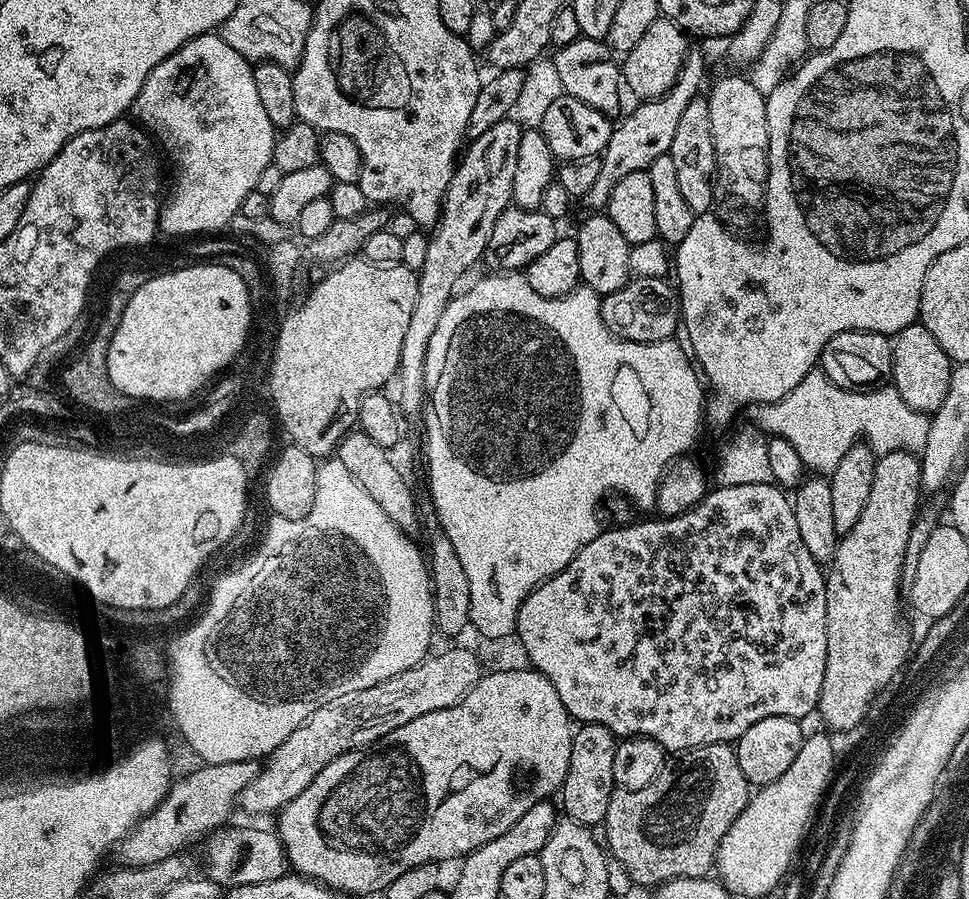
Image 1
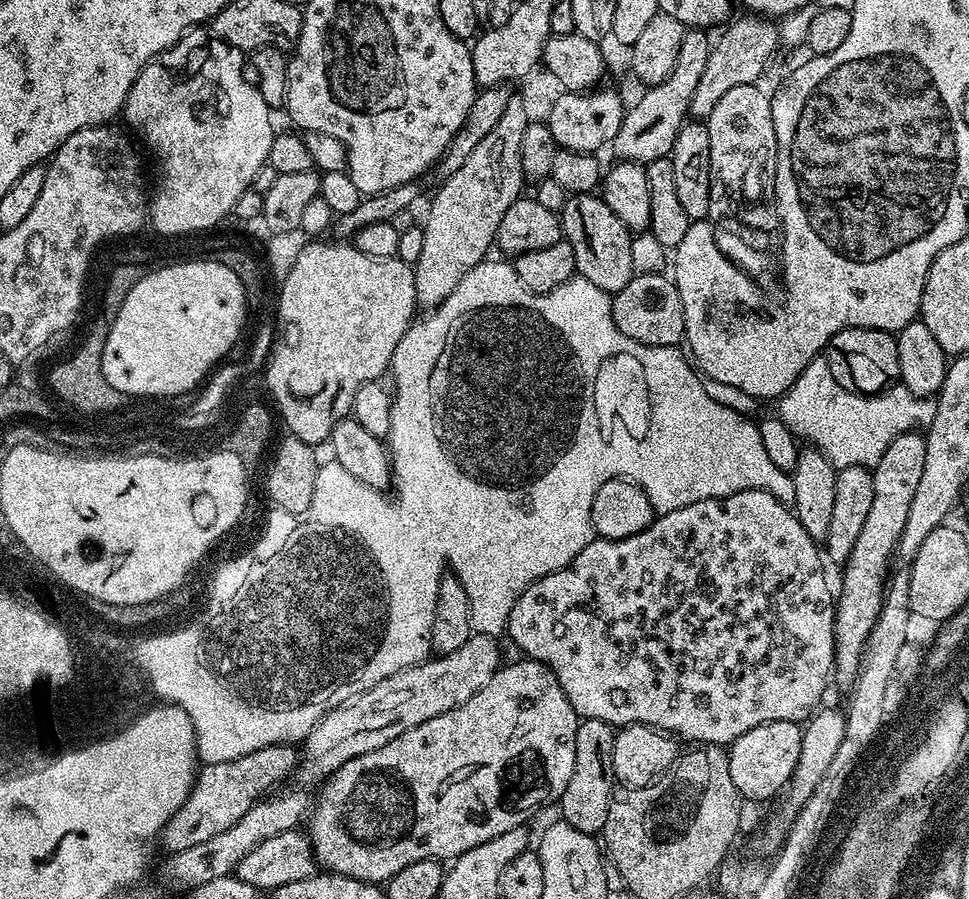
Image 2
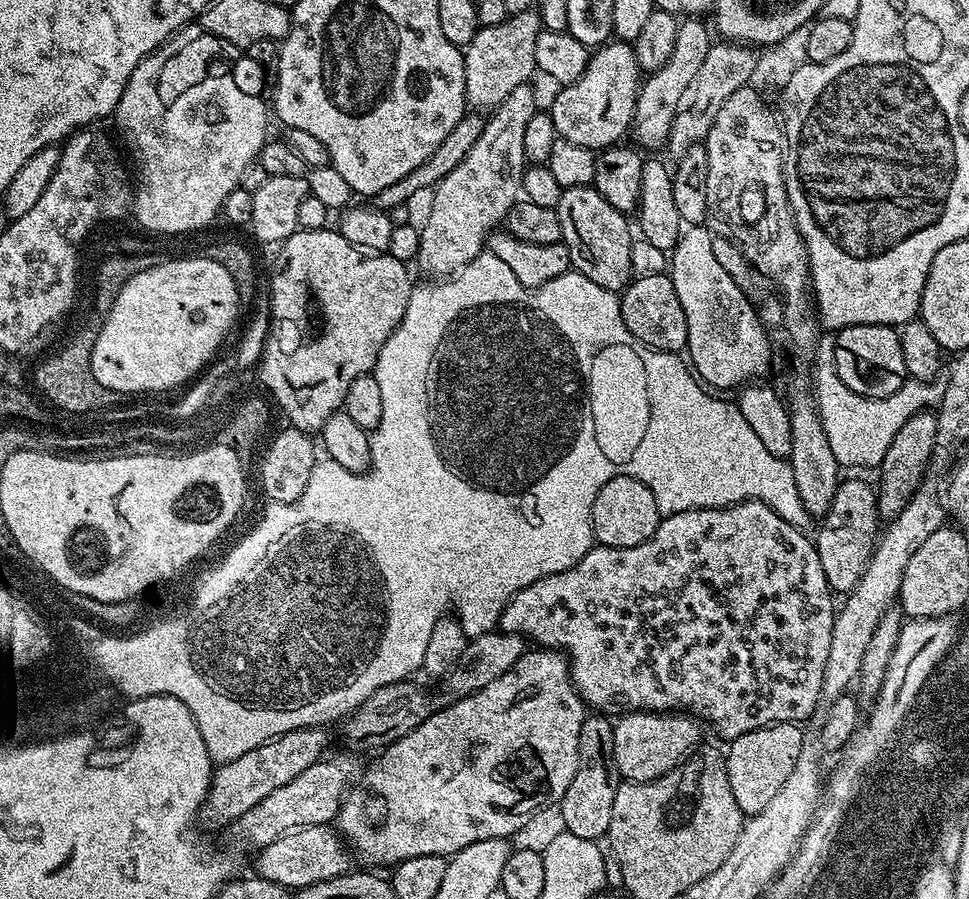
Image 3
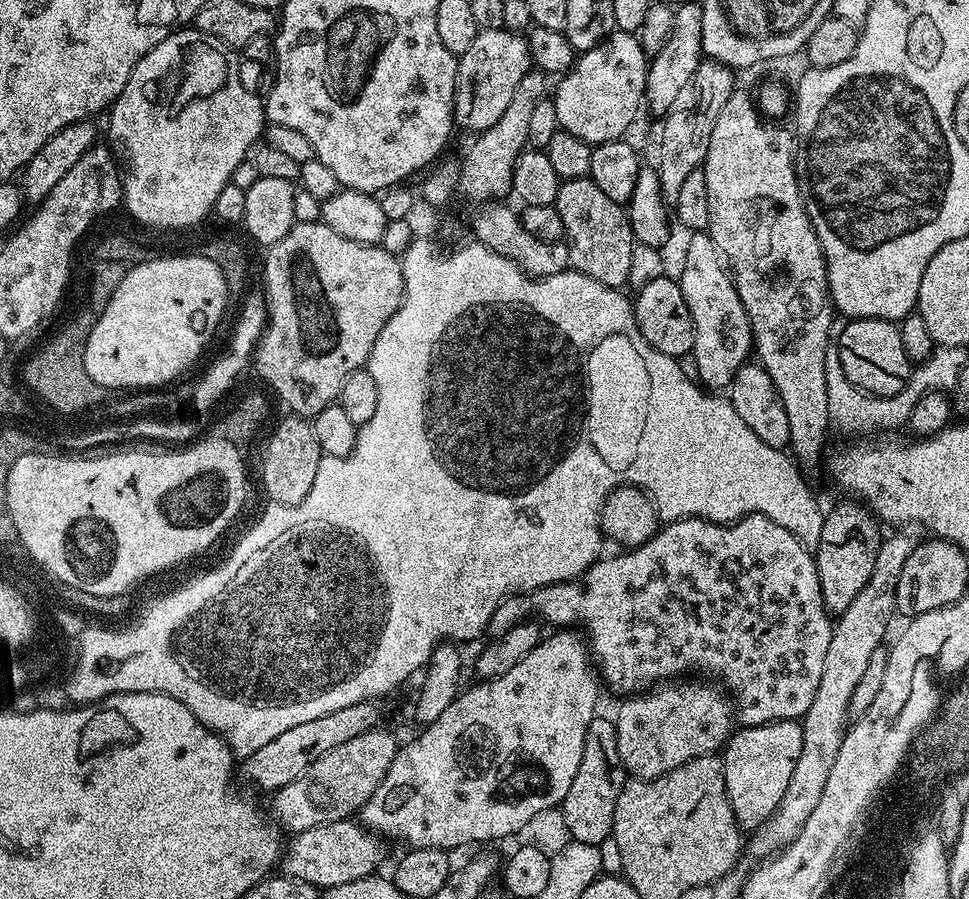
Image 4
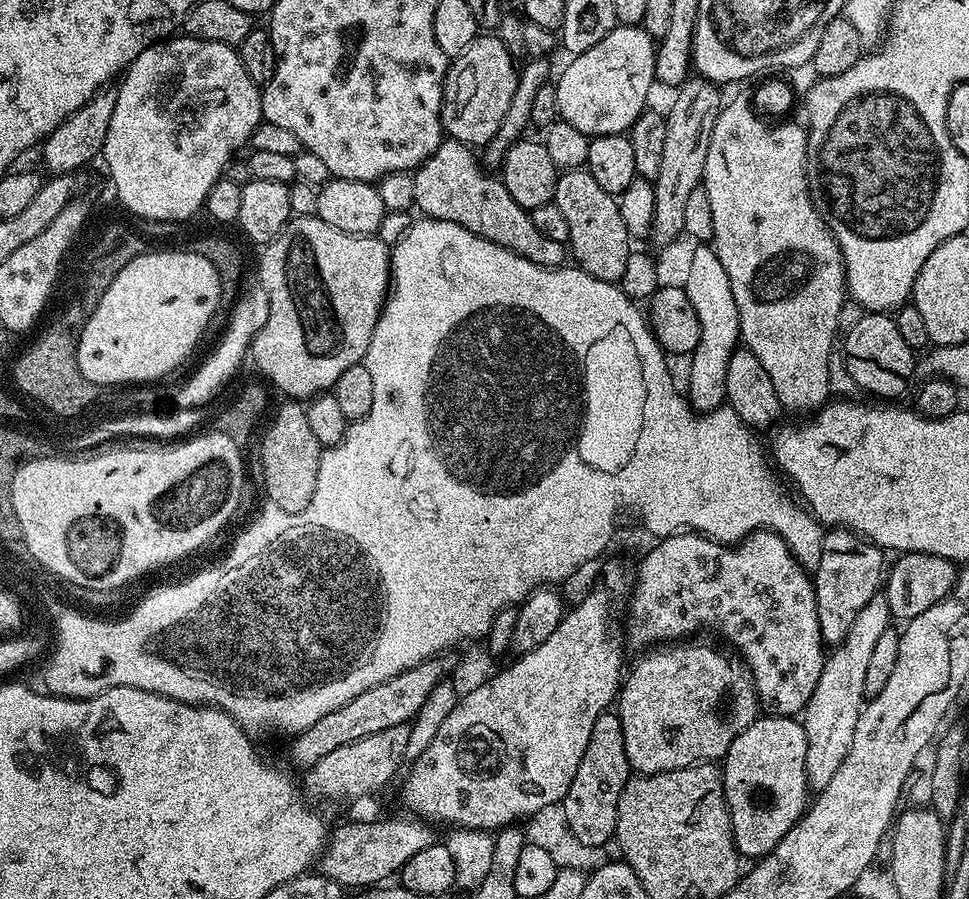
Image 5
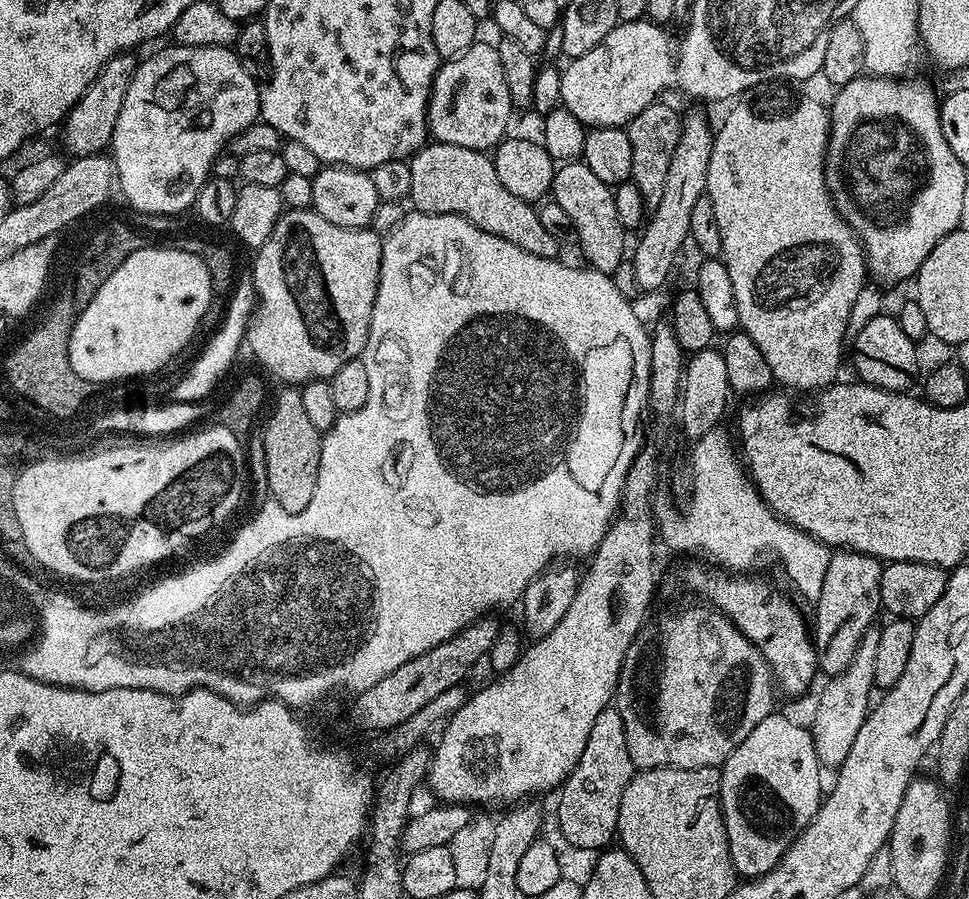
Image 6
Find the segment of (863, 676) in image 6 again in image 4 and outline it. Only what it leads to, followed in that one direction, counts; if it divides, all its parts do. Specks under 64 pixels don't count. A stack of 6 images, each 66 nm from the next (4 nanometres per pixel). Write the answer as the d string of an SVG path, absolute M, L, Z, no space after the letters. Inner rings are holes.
M892 536L881 539L878 558L874 561L874 574L870 574L870 582L862 588L862 594L850 602L844 612L839 613L832 629L830 647L826 650L826 663L822 665L822 678L818 681L818 690L814 693L814 702L810 702L810 710L802 718L802 754L798 754L798 762L794 766L794 774L790 774L790 786L786 786L786 794L778 806L778 810L766 823L751 833L752 841L747 841L746 848L759 858L768 858L785 848L806 826L806 818L818 806L818 798L822 798L822 790L826 787L826 778L830 778L830 769L834 767L834 758L838 758L838 750L842 746L842 738L850 724L848 707L850 694L854 694L854 686L862 682L862 674L870 662L870 654L885 643L884 635L888 632L888 623L897 615L896 591L898 578L902 574L902 566L906 566L906 558L916 549L917 541L908 536Z

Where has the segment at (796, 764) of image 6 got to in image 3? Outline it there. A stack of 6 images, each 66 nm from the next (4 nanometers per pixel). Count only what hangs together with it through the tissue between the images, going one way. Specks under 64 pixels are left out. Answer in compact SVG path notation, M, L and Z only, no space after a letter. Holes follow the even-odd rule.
M799 723L768 724L765 728L750 730L727 745L726 759L730 790L734 790L734 802L744 811L745 817L758 814L772 801L774 794L786 783L786 778L798 762L798 754L806 739Z

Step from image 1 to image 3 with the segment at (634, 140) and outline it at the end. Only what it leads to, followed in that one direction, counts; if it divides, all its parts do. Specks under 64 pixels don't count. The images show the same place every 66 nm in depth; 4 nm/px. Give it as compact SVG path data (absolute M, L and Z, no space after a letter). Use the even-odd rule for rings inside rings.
M684 18L680 20L680 25L678 26L678 35L676 38L676 41L674 41L674 49L673 49L673 53L670 54L670 59L668 62L666 62L666 64L662 67L659 68L658 71L651 73L642 83L641 83L641 88L640 90L637 92L637 98L636 98L636 106L635 106L635 118L633 120L633 127L632 127L632 136L634 138L636 138L637 142L635 141L635 143L639 146L639 147L646 147L646 148L654 148L658 145L660 145L660 147L667 141L667 138L669 136L669 132L670 132L670 126L673 125L673 118L674 118L674 114L677 113L677 108L678 108L678 103L679 103L679 99L682 98L683 95L683 91L685 91L687 89L688 86L690 86L691 83L691 79L693 79L695 77L696 74L698 74L699 71L699 67L702 66L703 63L703 59L706 58L707 54L709 53L709 50L712 49L713 43L714 43L714 36L713 33L710 31L709 28L709 32L708 33L708 28L706 25L704 25L705 21L703 19L700 18Z

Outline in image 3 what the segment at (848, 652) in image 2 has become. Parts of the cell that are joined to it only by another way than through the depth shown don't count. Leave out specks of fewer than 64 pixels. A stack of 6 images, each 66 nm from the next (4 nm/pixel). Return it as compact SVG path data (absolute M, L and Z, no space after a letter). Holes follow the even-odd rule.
M925 410L906 418L902 430L894 434L894 442L890 442L890 450L886 450L886 458L878 466L880 472L880 484L878 483L878 495L876 505L881 517L891 522L908 504L908 499L914 493L920 491L925 483L924 471L928 468L928 460L933 459L938 438L938 418L935 411Z

